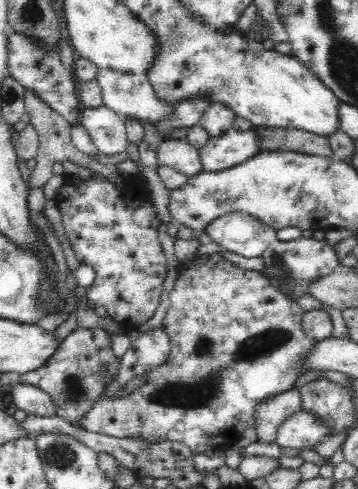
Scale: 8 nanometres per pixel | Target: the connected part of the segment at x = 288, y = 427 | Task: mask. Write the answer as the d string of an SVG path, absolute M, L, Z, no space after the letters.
M300 411L277 425L273 443L281 448L306 449L317 445L325 437L329 437L329 428L323 426L313 414Z

